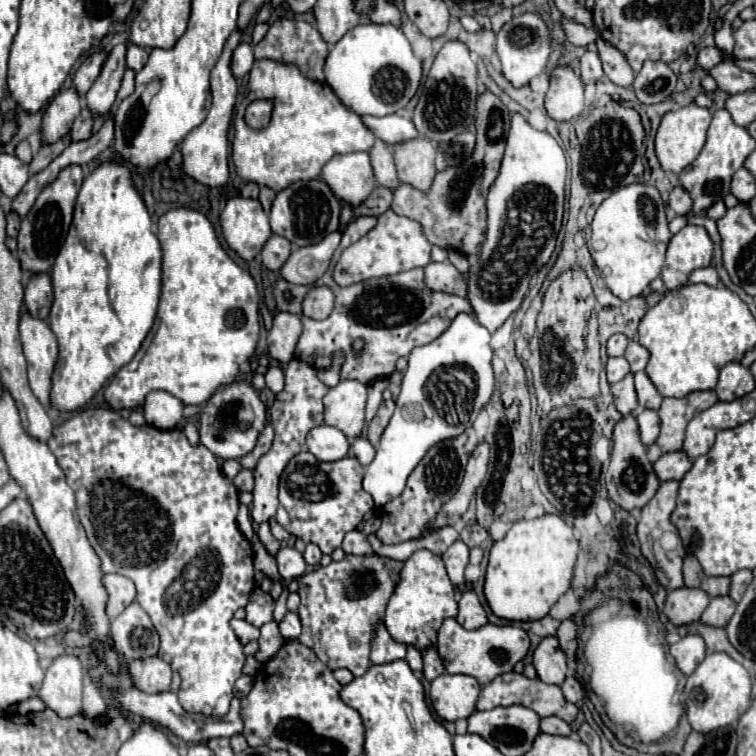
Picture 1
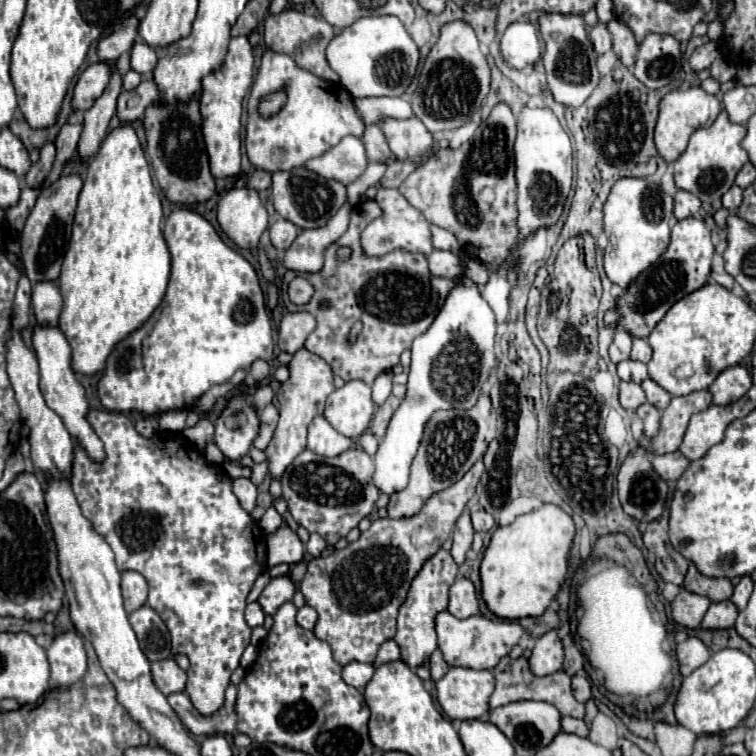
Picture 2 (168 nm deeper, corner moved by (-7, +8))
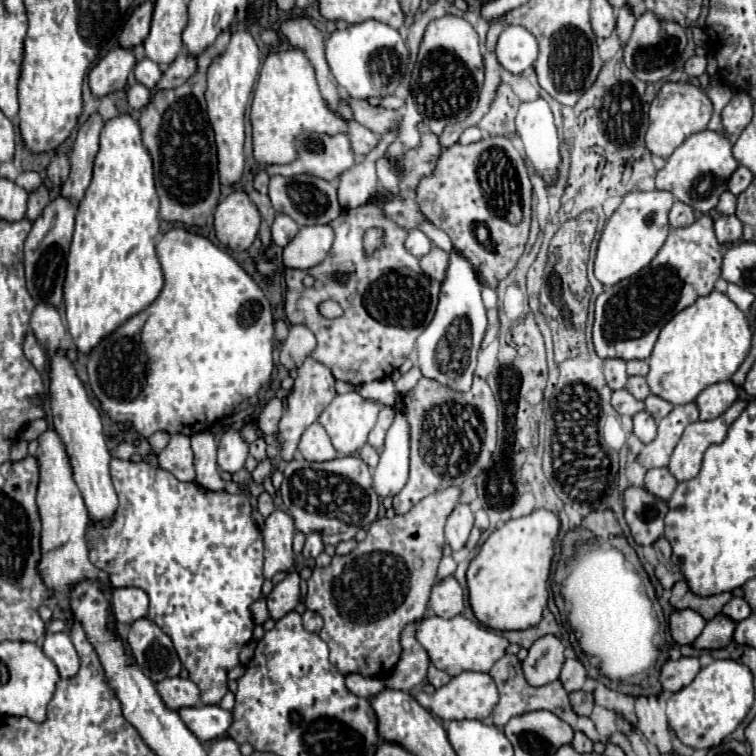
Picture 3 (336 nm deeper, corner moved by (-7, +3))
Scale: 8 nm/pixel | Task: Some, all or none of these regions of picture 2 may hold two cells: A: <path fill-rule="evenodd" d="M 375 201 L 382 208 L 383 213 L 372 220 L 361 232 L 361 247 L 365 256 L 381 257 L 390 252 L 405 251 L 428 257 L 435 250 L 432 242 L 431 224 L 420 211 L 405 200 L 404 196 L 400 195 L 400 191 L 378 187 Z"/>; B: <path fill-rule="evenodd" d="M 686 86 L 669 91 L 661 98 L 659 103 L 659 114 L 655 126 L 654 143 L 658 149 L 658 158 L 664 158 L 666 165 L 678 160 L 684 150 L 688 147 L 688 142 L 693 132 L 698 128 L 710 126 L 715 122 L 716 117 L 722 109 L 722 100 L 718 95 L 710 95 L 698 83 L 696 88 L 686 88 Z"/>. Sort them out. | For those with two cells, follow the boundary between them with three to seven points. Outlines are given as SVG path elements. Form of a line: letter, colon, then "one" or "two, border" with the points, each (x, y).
A: one
B: one

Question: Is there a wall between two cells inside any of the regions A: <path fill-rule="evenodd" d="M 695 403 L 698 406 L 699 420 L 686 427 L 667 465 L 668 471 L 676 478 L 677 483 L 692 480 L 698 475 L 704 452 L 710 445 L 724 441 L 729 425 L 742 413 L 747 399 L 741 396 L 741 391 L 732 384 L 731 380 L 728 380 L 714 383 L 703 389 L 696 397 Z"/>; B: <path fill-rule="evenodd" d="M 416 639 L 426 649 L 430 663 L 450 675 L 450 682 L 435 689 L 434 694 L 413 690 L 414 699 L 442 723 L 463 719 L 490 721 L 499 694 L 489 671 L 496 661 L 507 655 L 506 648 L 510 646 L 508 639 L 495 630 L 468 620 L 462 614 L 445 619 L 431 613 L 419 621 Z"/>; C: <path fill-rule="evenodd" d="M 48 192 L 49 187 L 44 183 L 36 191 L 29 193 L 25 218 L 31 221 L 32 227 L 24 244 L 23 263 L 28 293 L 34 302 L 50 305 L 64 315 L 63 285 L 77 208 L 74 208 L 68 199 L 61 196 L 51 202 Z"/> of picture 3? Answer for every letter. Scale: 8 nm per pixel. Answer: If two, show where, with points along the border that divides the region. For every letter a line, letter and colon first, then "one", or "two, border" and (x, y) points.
A: two, border (741, 396), (718, 416), (707, 420), (698, 420)
B: two, border (488, 673), (476, 670), (462, 670), (450, 678)
C: two, border (51, 202), (41, 213), (32, 224)

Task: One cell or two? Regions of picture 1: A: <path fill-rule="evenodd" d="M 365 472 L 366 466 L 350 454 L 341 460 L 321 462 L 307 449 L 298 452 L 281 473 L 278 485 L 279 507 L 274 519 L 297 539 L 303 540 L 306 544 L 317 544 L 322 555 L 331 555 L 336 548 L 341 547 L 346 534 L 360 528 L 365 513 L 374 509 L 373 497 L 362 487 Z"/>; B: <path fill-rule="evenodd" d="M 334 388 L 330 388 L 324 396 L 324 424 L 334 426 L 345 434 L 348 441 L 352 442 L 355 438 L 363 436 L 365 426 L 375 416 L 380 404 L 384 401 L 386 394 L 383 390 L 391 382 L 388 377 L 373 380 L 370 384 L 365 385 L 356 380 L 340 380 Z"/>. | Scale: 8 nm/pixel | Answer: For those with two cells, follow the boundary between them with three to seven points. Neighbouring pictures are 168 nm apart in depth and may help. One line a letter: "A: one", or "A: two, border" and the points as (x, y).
A: one
B: two, border (368, 385), (364, 414), (367, 423)

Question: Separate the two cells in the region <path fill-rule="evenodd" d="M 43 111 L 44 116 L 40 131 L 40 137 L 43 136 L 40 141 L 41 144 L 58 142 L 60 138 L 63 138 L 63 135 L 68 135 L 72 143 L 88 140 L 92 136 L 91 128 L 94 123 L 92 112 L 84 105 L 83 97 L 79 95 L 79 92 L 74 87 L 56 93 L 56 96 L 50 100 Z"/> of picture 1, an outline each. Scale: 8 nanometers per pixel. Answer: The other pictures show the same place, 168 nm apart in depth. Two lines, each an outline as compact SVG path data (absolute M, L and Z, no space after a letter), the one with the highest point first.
M74 87L56 93L56 96L43 109L41 144L52 144L63 138L63 135L68 135L75 118L81 113L83 105L83 97Z
M83 105L81 113L75 118L68 136L71 142L80 142L80 140L88 140L92 136L91 128L93 126L94 118L89 108Z

